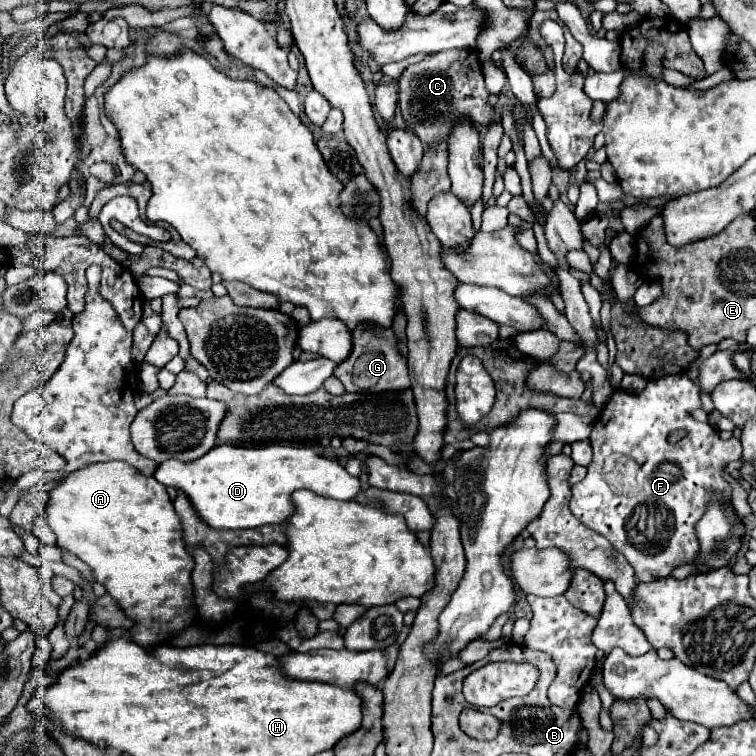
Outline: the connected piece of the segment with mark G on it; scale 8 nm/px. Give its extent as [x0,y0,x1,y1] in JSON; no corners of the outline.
[334,323,410,393]

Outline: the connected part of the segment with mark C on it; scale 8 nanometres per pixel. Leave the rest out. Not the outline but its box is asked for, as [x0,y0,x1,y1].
[398,49,496,147]

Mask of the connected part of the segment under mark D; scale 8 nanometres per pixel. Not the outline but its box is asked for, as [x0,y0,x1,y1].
[152,443,360,529]

